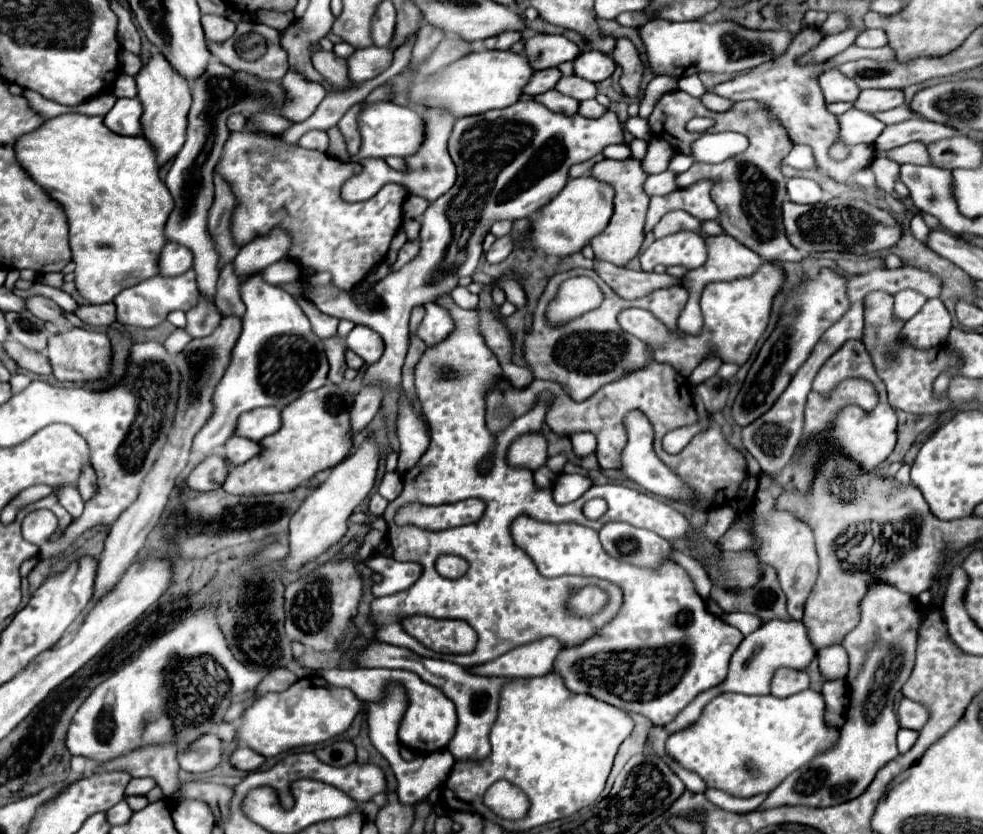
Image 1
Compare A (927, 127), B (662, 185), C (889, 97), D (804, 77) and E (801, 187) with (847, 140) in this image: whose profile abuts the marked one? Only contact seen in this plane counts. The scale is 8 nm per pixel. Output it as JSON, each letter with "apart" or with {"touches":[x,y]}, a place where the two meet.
{"A":{"touches":[879,135]},"B":"apart","C":{"touches":[863,111]},"D":{"touches":[851,147]},"E":"apart"}

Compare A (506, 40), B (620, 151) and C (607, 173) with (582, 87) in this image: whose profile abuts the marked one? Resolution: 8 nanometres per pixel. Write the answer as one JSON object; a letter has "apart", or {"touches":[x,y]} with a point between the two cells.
{"A":"apart","B":"apart","C":"apart"}

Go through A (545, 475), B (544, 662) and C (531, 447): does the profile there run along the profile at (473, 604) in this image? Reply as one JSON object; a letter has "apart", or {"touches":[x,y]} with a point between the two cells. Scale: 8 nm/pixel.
{"A":{"touches":[539,485]},"B":{"touches":[520,645]},"C":{"touches":[510,444]}}

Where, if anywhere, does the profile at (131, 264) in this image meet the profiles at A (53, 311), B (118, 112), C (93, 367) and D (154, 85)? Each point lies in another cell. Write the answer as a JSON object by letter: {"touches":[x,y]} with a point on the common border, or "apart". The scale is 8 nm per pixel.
{"A":"apart","B":{"touches":[117,133]},"C":"apart","D":{"touches":[152,149]}}

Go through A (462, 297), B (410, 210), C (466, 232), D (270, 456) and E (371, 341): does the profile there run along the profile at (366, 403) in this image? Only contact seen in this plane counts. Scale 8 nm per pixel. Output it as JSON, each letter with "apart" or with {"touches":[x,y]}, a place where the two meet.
{"A":"apart","B":"apart","C":{"touches":[375,387]},"D":{"touches":[349,419]},"E":"apart"}

